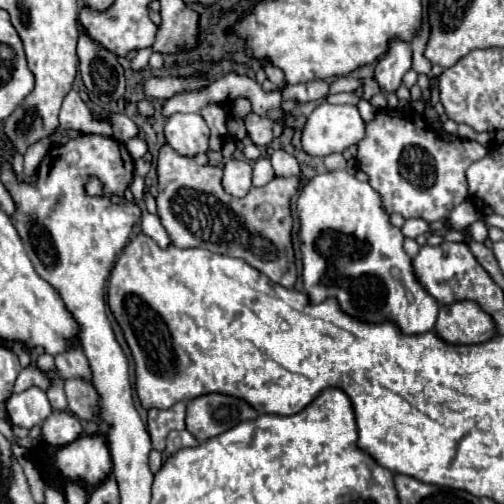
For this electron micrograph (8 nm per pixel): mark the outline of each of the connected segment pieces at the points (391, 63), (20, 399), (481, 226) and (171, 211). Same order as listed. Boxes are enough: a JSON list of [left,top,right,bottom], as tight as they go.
[[375,39,411,93],[5,387,53,429],[469,221,487,241],[157,143,301,289]]

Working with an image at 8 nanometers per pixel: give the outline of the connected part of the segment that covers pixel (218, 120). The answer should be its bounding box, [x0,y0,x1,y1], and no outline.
[201,105,229,151]

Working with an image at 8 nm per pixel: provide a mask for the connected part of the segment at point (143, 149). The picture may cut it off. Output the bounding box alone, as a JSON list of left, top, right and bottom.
[125,137,147,159]

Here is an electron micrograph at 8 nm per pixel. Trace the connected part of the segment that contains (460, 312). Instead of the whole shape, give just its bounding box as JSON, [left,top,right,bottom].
[435,301,497,345]

